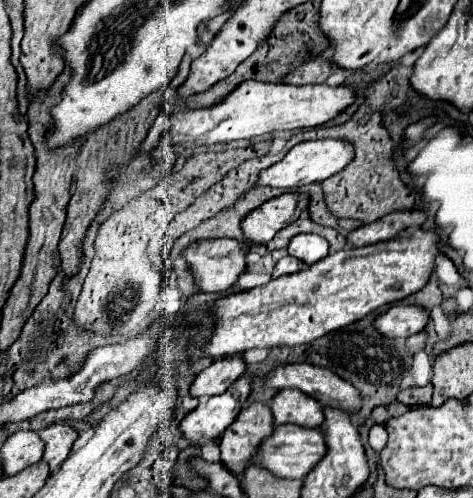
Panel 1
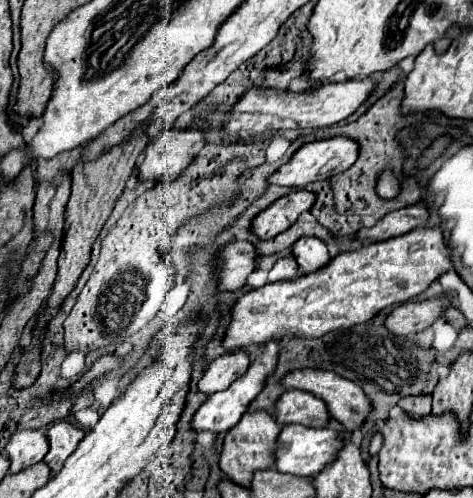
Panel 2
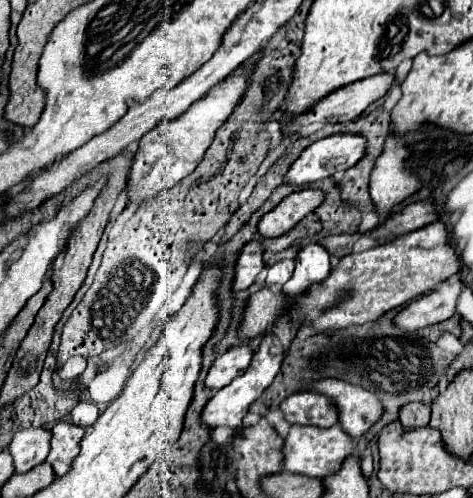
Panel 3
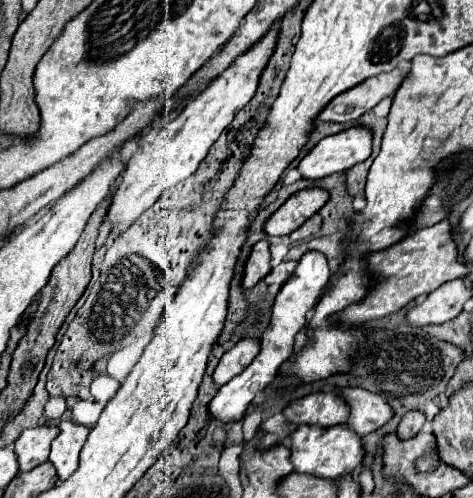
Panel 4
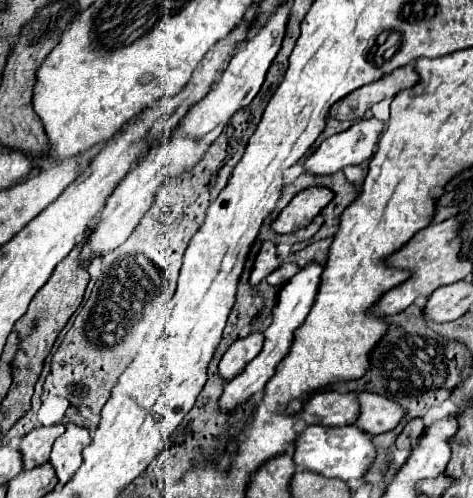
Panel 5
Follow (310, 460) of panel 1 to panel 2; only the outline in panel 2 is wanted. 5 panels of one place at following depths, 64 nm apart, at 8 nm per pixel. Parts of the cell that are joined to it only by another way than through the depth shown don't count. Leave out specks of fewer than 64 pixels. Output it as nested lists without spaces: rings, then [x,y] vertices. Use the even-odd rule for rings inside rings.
[[[284,426],[278,438],[276,450],[276,470],[294,476],[316,476],[324,470],[340,452],[344,438],[334,428],[304,428],[304,426]]]

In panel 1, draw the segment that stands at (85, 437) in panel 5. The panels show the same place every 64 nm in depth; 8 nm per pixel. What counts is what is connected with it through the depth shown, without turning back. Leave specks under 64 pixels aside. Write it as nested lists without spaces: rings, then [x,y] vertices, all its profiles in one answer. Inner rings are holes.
[[[52,424],[38,432],[40,438],[46,442],[44,462],[48,462],[50,470],[54,472],[70,454],[72,444],[78,438],[78,432],[68,424]]]

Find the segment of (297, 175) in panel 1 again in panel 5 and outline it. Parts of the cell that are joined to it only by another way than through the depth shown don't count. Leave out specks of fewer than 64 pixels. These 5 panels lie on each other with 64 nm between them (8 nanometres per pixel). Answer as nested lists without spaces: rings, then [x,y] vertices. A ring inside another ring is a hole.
[[[364,118],[348,130],[326,138],[306,160],[306,170],[314,174],[334,174],[350,164],[366,162],[374,154],[374,146],[384,128],[386,122]]]

